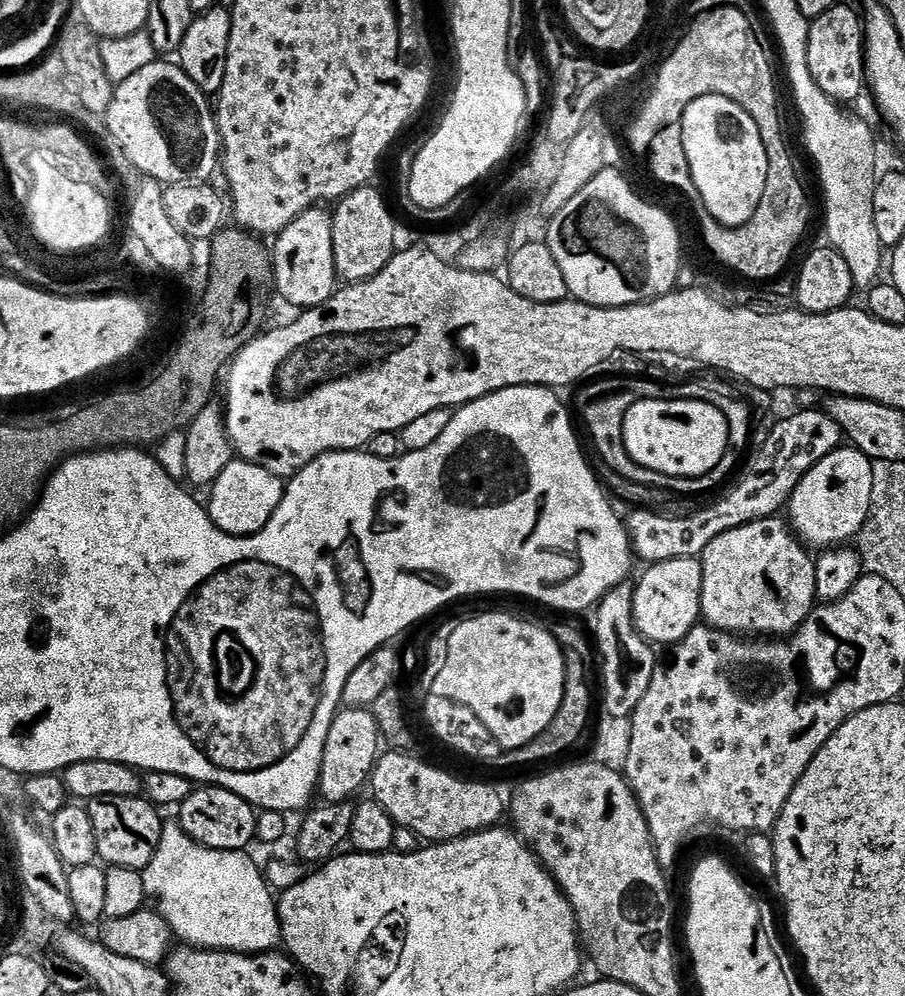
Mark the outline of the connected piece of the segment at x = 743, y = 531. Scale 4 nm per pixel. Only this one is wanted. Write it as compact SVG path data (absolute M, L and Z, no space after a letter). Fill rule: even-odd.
M780 518L755 520L734 530L720 532L718 538L704 545L700 614L711 627L737 634L767 634L772 638L784 638L795 632L811 614L817 603L816 562L811 555L808 557L809 549L801 543L797 533L785 521L784 524Z

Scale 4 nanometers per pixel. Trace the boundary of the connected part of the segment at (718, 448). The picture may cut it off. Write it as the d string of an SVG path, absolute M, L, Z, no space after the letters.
M637 399L626 414L624 423L624 441L626 450L634 462L638 462L647 471L671 476L684 476L687 480L707 477L708 473L722 462L728 449L728 423L724 415L714 406L701 400L654 400Z

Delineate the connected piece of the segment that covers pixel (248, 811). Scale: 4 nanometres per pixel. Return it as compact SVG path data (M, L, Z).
M215 786L193 787L190 798L178 805L178 823L181 830L194 842L214 850L227 852L242 852L249 846L248 843L257 839L256 820L257 809L251 804L225 788Z

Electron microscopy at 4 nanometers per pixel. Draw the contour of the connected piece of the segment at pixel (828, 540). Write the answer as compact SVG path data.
M841 446L826 458L822 458L818 466L811 468L792 492L786 505L786 512L792 515L791 527L809 545L843 545L851 541L848 540L851 536L852 539L859 537L860 527L870 514L870 494L873 490L872 461L857 448Z

